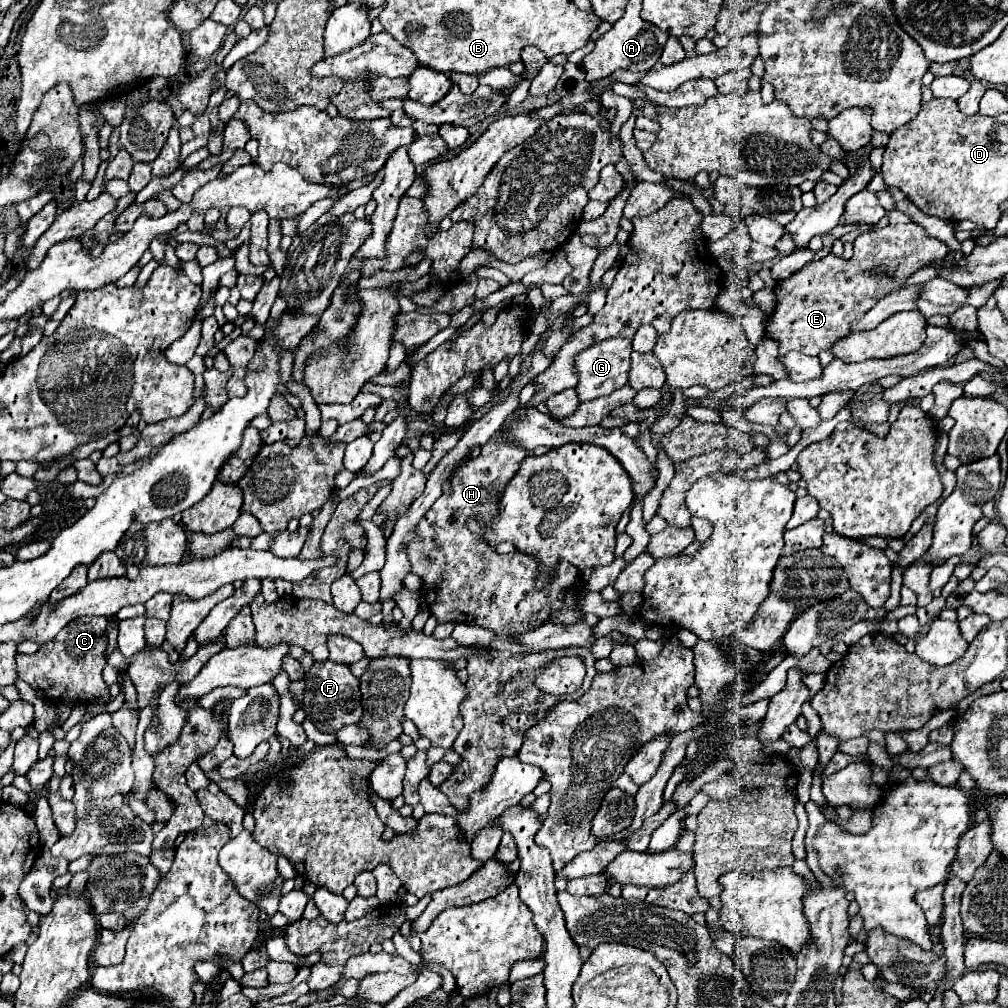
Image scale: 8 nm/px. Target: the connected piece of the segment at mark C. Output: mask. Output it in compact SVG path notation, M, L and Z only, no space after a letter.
M82 617L68 623L52 641L44 643L34 655L18 655L18 677L32 687L42 689L46 699L54 699L62 703L62 699L70 699L70 703L92 703L92 699L110 701L110 689L102 679L102 669L106 665L106 637L108 621L106 617Z

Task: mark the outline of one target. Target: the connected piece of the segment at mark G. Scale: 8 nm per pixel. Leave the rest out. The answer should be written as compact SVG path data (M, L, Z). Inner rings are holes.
M606 339L604 343L592 345L584 349L576 357L576 371L580 377L580 383L576 385L580 401L592 401L602 395L610 395L612 391L624 387L628 383L630 373L630 339Z

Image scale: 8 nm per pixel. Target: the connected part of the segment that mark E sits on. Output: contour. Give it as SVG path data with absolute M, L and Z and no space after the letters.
M898 209L886 211L888 225L872 233L862 233L854 241L854 257L844 261L826 255L822 261L808 263L792 277L776 285L776 309L768 323L768 337L780 345L780 355L800 351L804 355L818 355L830 349L838 339L846 337L850 325L858 321L876 301L900 287L906 279L924 267L928 261L944 259L950 247L916 225Z

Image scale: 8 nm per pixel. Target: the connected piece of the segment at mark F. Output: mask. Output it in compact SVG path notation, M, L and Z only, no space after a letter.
M326 661L324 665L312 665L306 673L306 693L302 701L302 709L306 717L316 725L318 731L338 733L342 727L358 723L364 709L362 709L362 695L360 695L360 681L352 675L348 665Z

